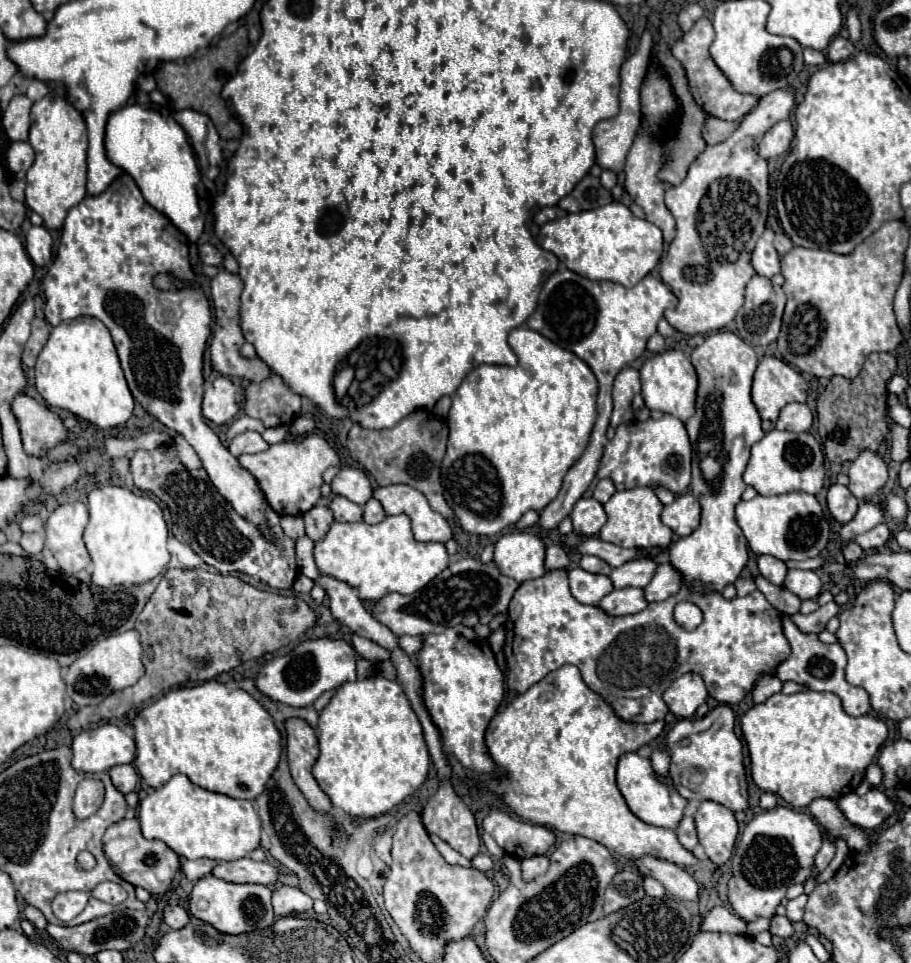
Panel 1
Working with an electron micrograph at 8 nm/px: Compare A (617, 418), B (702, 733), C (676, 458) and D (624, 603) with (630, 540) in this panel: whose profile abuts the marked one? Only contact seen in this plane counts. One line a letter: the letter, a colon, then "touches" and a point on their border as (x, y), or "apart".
A: apart
B: apart
C: touches (635, 487)
D: apart

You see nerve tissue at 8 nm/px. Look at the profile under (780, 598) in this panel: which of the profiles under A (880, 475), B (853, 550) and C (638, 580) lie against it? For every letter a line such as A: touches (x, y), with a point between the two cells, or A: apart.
A: apart
B: apart
C: apart

